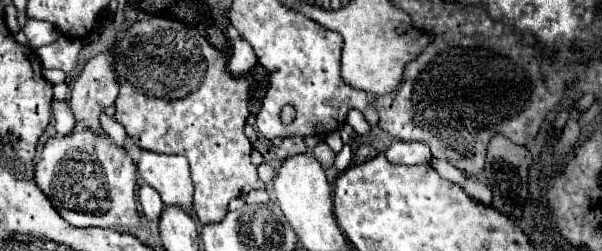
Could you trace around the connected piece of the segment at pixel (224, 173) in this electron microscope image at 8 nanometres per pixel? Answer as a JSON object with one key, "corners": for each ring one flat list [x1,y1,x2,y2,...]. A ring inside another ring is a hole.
{"corners":[[152,17,150,21,136,21,134,25,128,27,126,33,122,33,122,37,116,41,116,71,118,71,118,81,120,81,120,93,116,99,116,121,124,125,126,133,136,141,136,145,140,145,142,149,150,149,156,153,168,153,168,155,184,155,190,163,190,175,192,175,192,183,194,183,194,211,200,219,200,223,210,223,210,221,220,221,226,213,228,213,228,203,230,199,242,197,246,193,250,193,252,189,266,189,266,185,260,181,258,177,258,167,252,163,252,143,248,141,248,137,244,135,244,111,248,111,248,81,246,77,242,79,234,79,228,69,226,69,226,57,224,53,220,53,218,49,214,49,194,27,188,27,182,21,174,21,168,17],[198,71,206,71,204,79,198,87]]}

